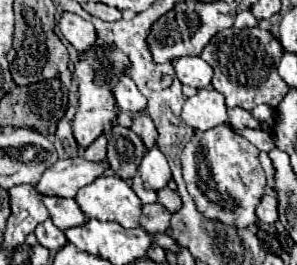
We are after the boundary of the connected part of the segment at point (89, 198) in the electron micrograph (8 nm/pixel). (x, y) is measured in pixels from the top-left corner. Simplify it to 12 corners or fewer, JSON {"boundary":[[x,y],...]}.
{"boundary":[[118,176],[76,194],[86,218],[136,228],[142,202]]}

